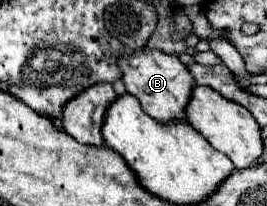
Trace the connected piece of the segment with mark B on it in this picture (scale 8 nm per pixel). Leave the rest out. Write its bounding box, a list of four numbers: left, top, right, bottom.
[118,48,194,122]

